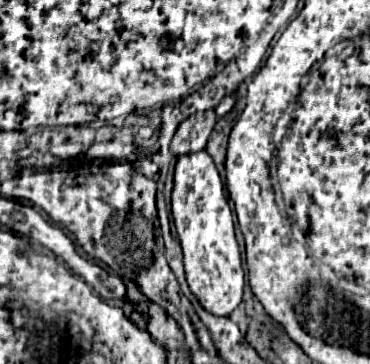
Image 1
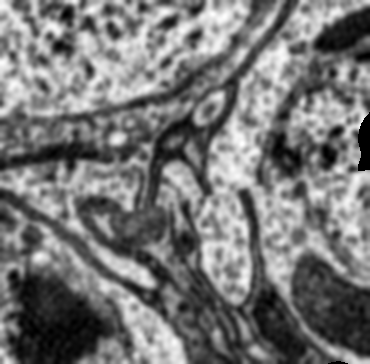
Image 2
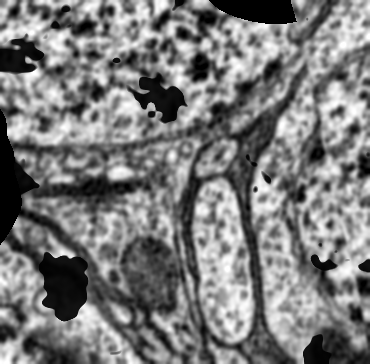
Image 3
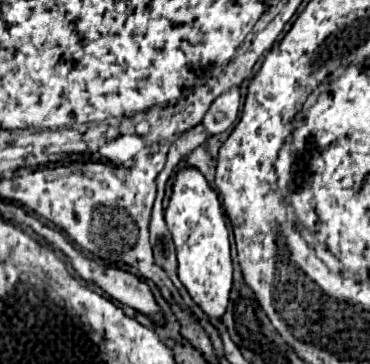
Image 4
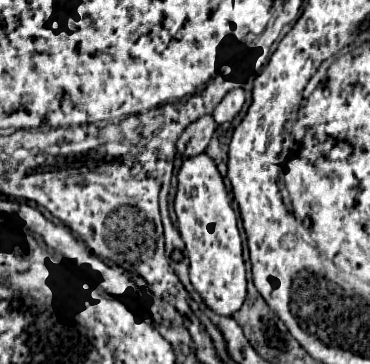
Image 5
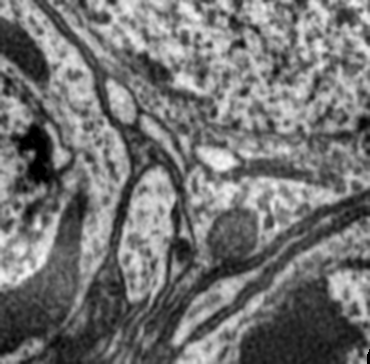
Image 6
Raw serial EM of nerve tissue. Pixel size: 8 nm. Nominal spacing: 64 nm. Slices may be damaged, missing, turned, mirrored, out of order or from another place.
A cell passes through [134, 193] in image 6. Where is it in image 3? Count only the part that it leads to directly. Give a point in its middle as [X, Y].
[227, 294]

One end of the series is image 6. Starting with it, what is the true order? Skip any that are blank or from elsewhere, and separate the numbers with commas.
6, 4, 2, 5, 1, 3

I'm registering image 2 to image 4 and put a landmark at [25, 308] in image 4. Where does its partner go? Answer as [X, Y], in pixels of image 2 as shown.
[47, 292]

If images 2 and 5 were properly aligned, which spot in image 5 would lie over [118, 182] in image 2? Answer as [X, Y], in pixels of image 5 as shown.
[143, 185]

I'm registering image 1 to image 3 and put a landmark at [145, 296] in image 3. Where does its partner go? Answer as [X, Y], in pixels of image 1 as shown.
[128, 271]

